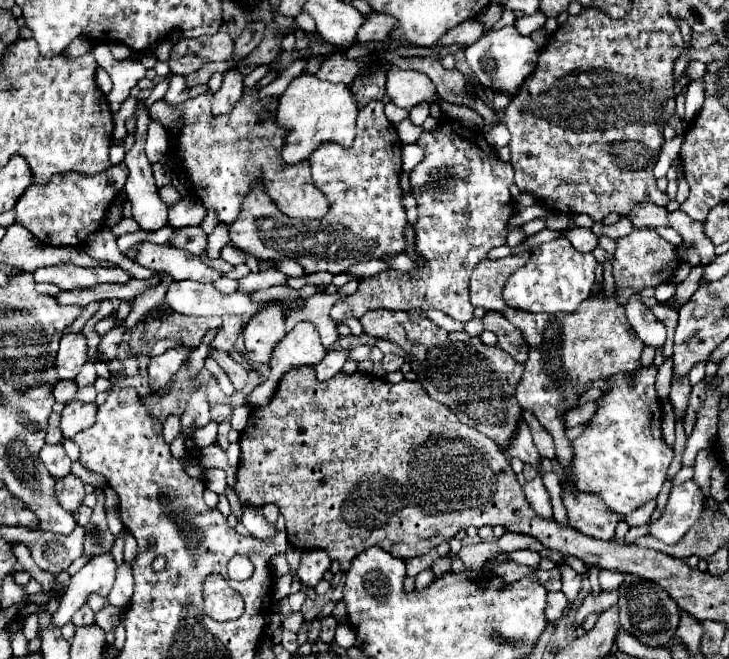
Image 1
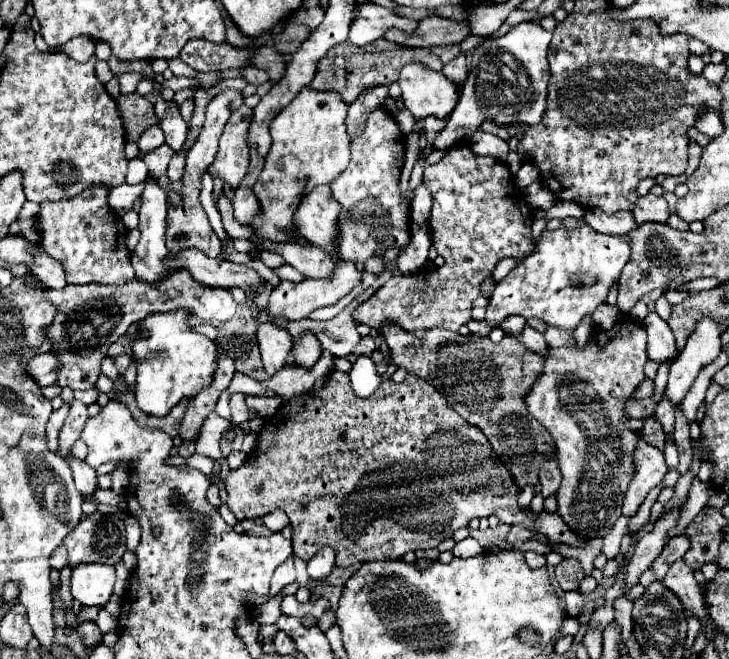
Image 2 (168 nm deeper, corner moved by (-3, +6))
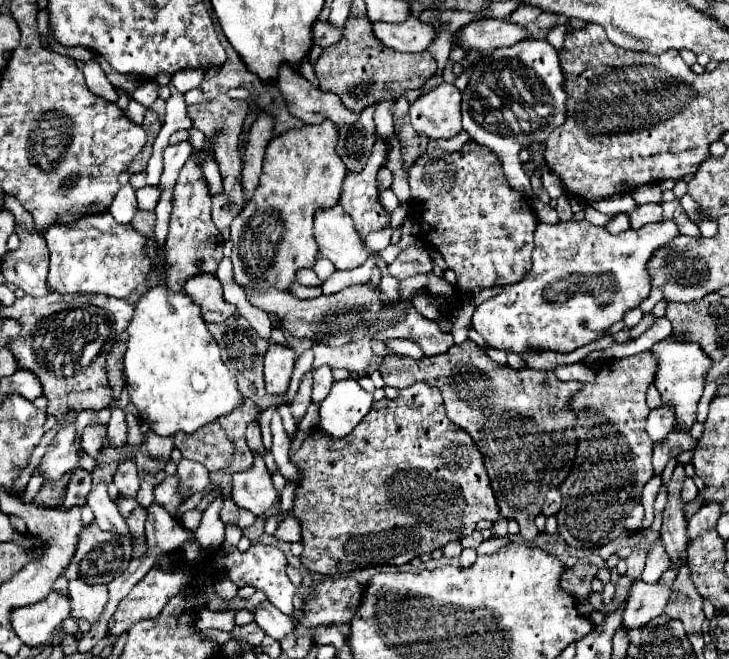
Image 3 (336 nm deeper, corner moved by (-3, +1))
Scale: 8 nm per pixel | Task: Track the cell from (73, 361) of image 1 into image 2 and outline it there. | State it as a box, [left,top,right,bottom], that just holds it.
[25,353,57,387]

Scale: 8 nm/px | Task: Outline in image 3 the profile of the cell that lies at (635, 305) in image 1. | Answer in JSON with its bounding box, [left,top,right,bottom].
[651,340,711,430]

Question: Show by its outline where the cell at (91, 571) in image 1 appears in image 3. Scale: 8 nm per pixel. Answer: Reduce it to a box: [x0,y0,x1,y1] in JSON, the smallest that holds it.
[69,580,109,622]

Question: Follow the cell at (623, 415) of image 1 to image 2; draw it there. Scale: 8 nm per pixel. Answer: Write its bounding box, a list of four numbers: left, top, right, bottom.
[623,439,667,517]

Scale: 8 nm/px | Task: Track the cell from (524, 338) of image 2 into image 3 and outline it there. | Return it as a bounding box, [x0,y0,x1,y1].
[553,362,595,382]

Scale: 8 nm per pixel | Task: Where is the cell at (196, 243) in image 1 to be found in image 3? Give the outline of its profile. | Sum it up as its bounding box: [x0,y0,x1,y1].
[165,150,223,292]

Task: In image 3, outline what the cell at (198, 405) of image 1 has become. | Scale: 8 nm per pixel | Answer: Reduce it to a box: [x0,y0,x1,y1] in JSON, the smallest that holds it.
[177,458,211,494]

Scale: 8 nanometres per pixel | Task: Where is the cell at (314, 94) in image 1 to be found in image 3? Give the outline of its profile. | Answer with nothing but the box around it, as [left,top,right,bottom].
[231,122,347,290]

